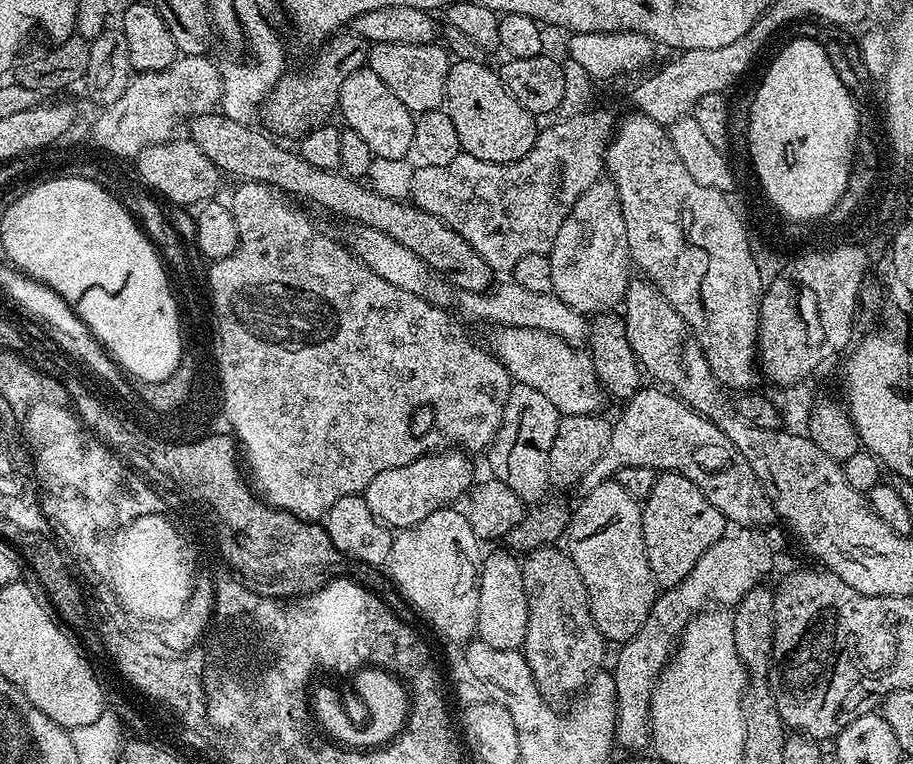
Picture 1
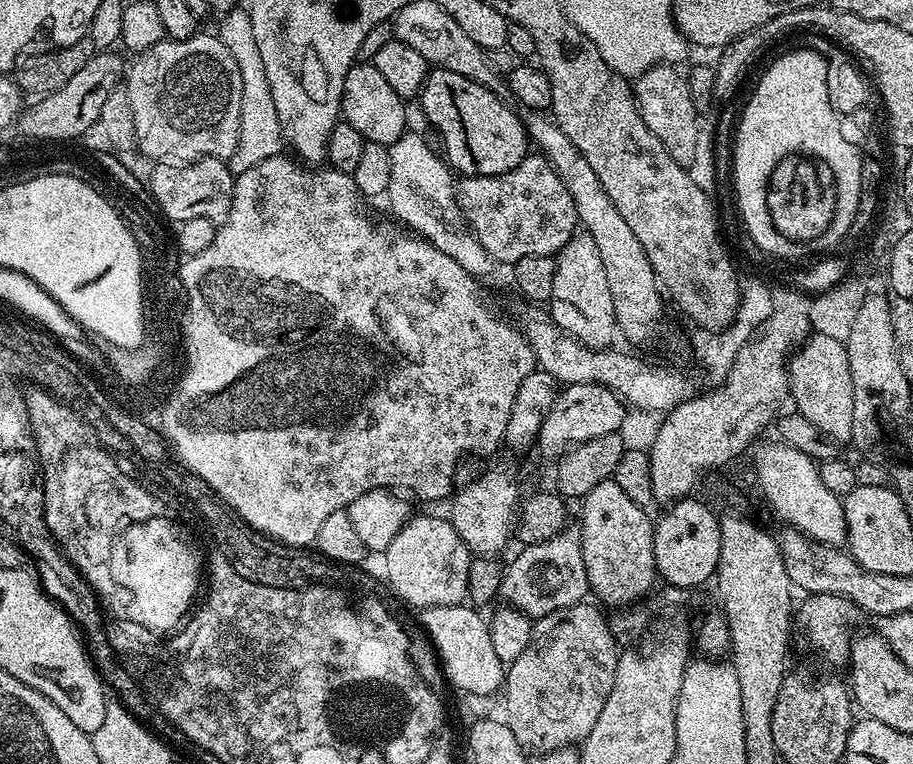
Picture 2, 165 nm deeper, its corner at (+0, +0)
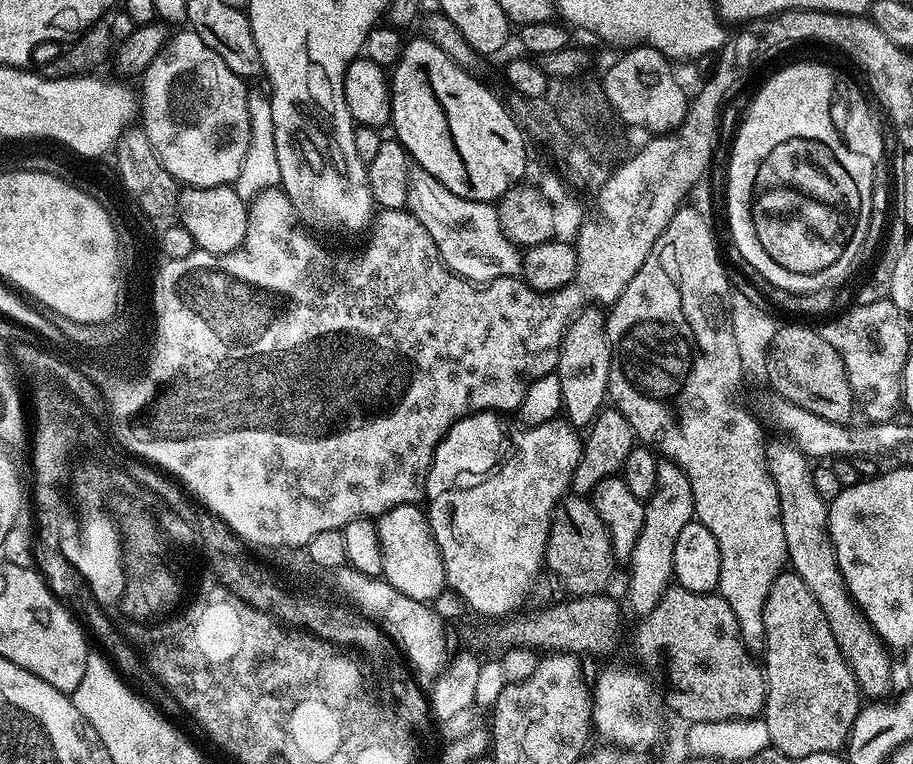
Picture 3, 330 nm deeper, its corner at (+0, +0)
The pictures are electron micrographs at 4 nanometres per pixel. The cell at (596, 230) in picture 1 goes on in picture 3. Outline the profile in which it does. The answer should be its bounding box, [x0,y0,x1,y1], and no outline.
[555,307,610,426]

